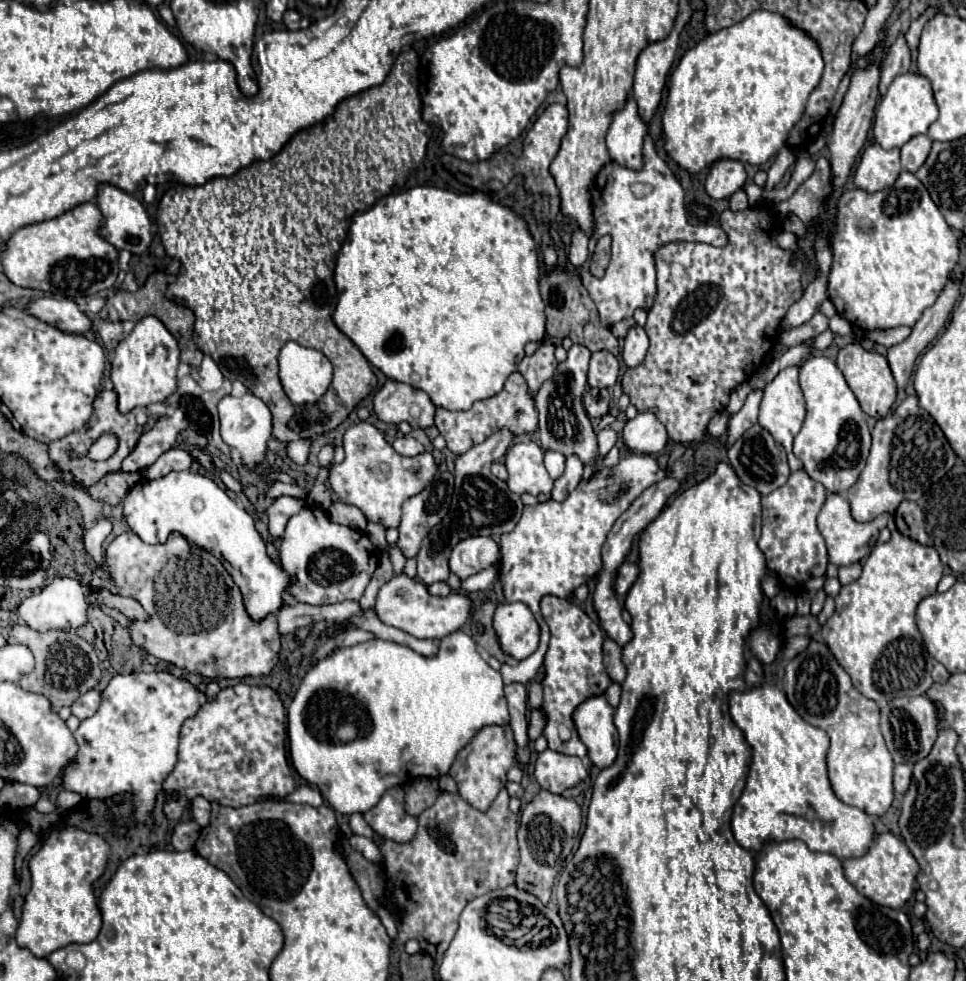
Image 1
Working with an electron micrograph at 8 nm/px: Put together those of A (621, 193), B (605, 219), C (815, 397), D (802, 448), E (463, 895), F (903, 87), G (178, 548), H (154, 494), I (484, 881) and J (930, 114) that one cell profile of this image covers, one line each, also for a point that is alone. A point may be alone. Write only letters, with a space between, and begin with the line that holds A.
A B
C D
E I
F J
G
H

